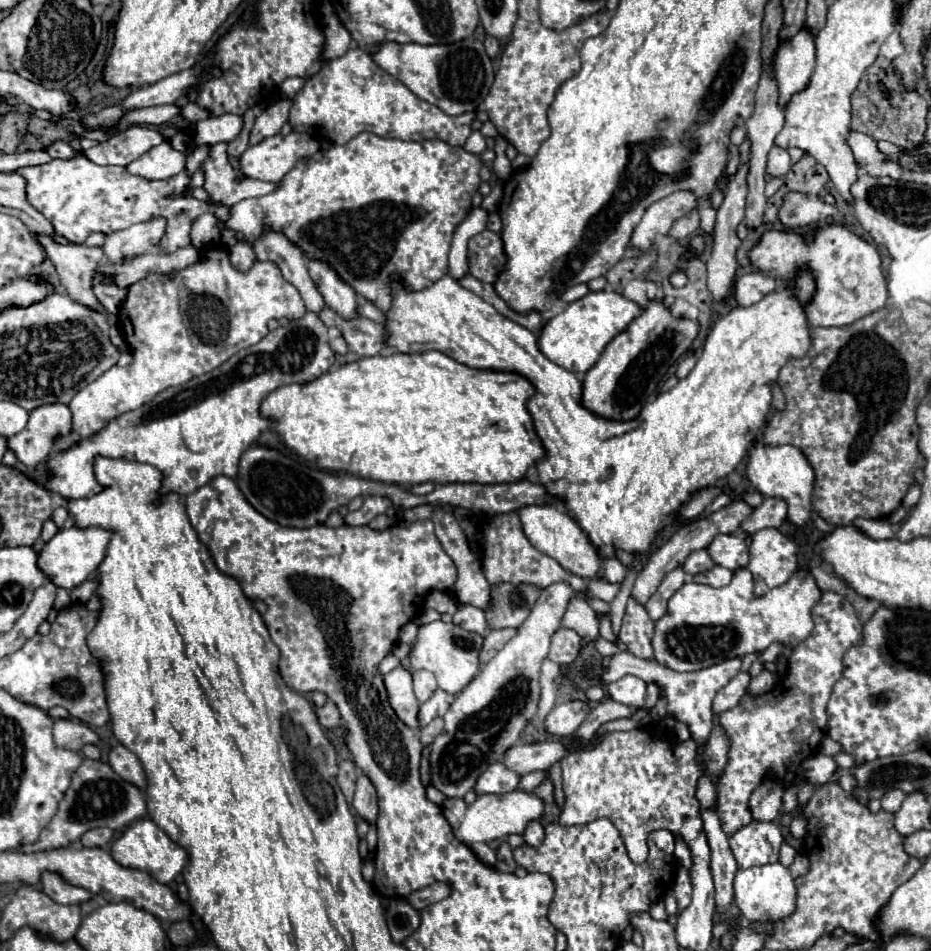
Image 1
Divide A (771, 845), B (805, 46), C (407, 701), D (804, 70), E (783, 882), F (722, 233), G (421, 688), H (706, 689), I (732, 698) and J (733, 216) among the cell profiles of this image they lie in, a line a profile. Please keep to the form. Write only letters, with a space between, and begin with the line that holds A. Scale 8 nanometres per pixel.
A
B D
C
E
F J
G
H
I

